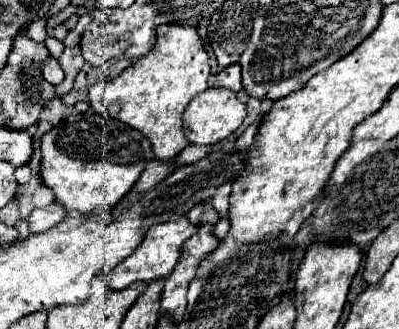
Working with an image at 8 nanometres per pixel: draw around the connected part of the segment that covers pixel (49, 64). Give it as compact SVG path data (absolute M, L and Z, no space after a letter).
M47 57L47 59L41 63L39 71L41 71L41 77L43 77L47 83L53 83L53 85L59 85L59 83L65 79L65 73L63 73L59 61L53 59L53 57Z

